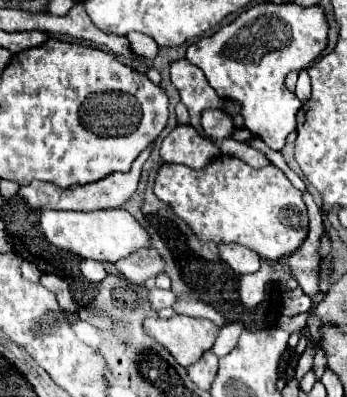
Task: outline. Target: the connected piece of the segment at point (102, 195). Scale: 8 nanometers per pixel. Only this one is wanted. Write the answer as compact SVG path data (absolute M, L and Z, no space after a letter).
M146 149L132 165L132 169L128 173L114 173L108 175L106 179L100 179L98 183L86 183L82 187L68 187L68 189L60 189L54 187L52 183L30 183L20 187L18 195L26 199L26 203L30 207L36 209L64 209L64 211L98 211L98 209L120 209L124 203L128 203L132 199L132 195L138 189L140 183L140 175L142 175L142 165L148 159L150 149Z

